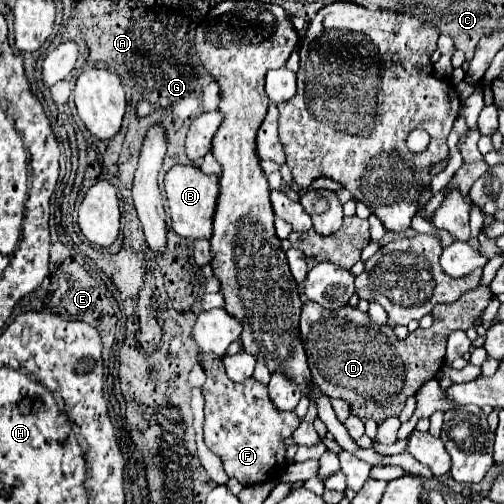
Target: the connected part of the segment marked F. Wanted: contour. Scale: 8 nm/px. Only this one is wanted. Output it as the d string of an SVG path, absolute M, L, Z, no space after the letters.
M198 352L198 364L206 372L206 382L202 384L206 416L204 444L222 460L226 474L244 486L274 480L286 466L284 438L294 434L300 426L300 418L294 410L278 410L268 398L268 388L256 378L248 378L240 384L232 382L216 354Z

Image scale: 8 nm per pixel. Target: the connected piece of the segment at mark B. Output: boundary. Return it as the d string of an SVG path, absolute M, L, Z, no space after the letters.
M172 166L164 178L168 208L172 216L172 228L182 238L206 238L212 236L212 218L216 210L216 200L220 192L218 176L204 174L196 166Z

